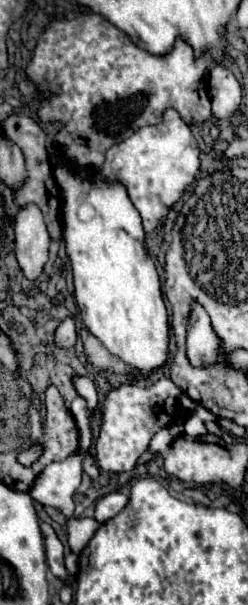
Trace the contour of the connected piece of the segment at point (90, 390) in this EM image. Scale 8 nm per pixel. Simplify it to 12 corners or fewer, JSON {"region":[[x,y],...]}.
{"region":[[88,377],[74,379],[74,387],[86,399],[90,417],[98,409],[98,393]]}

